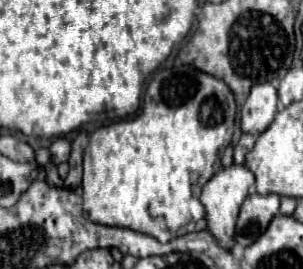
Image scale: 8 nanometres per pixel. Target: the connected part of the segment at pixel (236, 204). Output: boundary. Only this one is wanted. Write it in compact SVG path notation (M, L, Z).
M232 163L230 167L222 167L216 175L212 175L212 179L202 187L202 205L206 207L206 219L208 219L208 229L210 233L218 239L218 243L226 249L232 247L234 239L234 227L236 227L236 219L238 219L238 211L242 201L246 199L246 195L250 193L250 187L254 189L254 179L252 173L246 169L246 165L236 165Z

